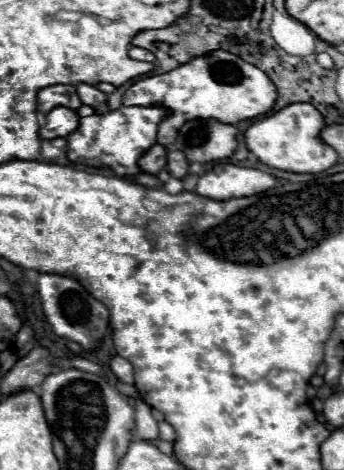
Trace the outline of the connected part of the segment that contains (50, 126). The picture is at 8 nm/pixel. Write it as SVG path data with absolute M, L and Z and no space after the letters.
M54 107L46 115L46 125L40 127L38 135L40 139L56 139L56 137L66 137L78 127L78 115L76 111L68 107Z

